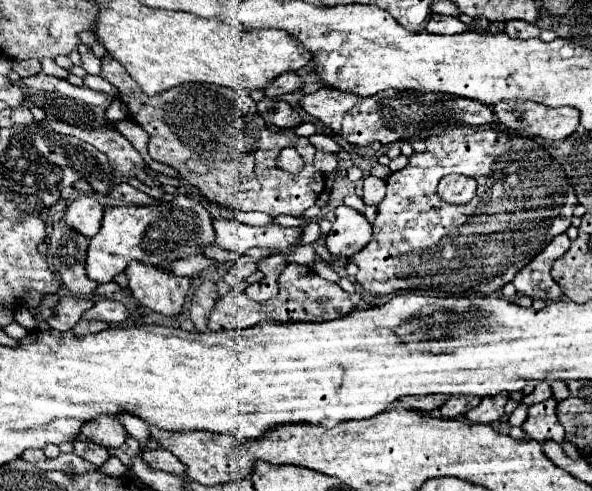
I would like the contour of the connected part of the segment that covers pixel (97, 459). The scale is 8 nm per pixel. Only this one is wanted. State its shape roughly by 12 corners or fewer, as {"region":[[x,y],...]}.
{"region":[[75,441],[75,455],[101,467],[109,451],[91,441]]}

